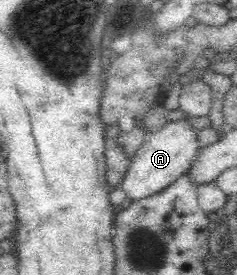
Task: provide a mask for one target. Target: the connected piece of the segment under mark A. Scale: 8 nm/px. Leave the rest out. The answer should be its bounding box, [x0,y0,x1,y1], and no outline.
[120,117,200,201]

